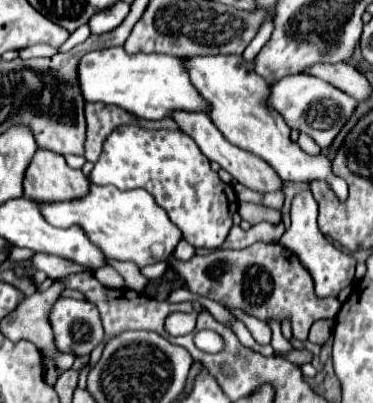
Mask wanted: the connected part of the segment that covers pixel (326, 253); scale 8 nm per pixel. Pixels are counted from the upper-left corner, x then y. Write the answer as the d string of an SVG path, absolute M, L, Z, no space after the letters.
M304 191L304 193L300 193L300 195L294 197L290 215L292 215L292 227L286 229L286 233L280 239L280 245L288 247L292 253L296 253L298 259L300 259L300 263L310 271L318 297L338 297L338 293L342 289L352 287L354 267L356 267L354 257L342 253L328 239L324 239L324 235L320 233L320 229L316 225L318 203L314 201L314 197L312 197L310 191Z

